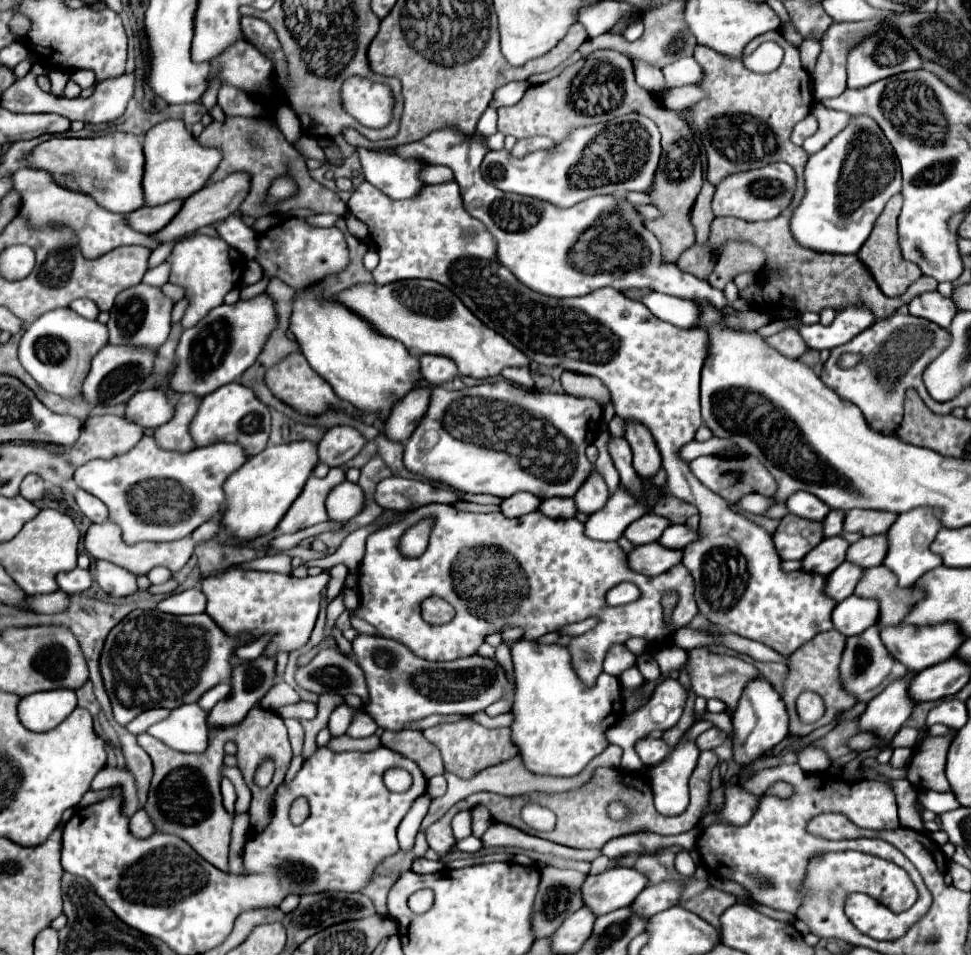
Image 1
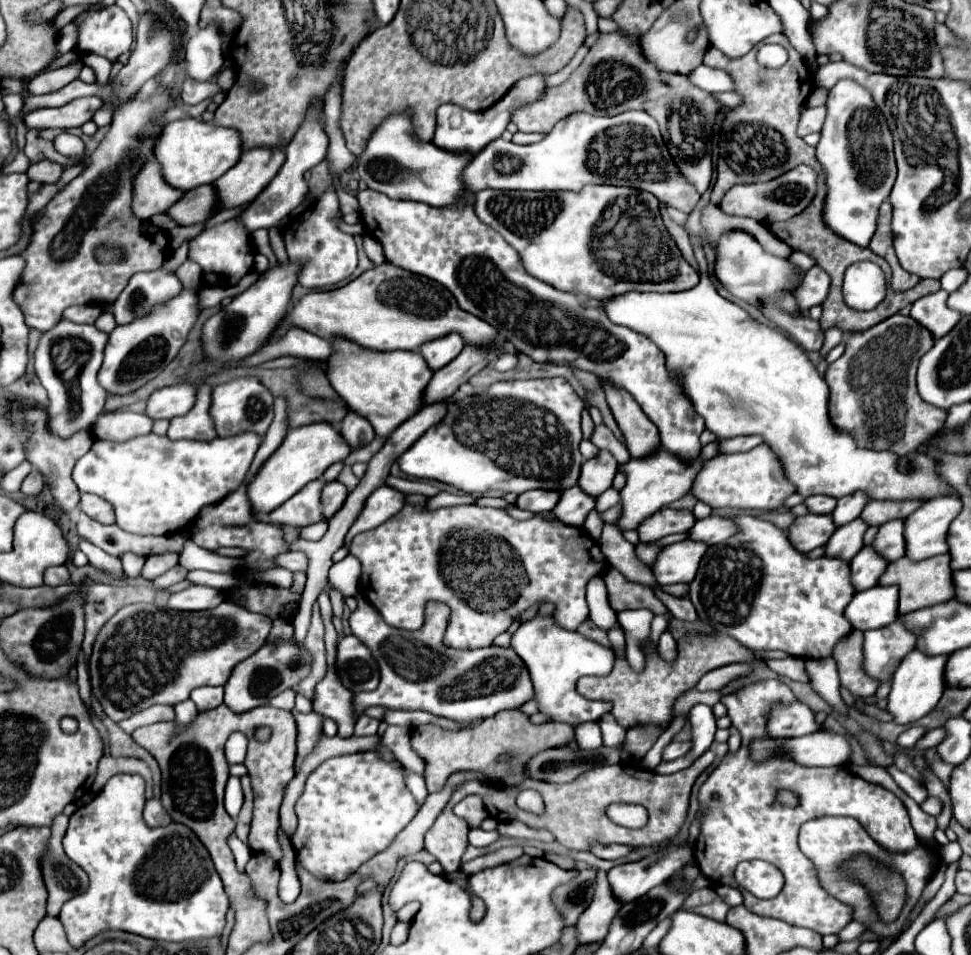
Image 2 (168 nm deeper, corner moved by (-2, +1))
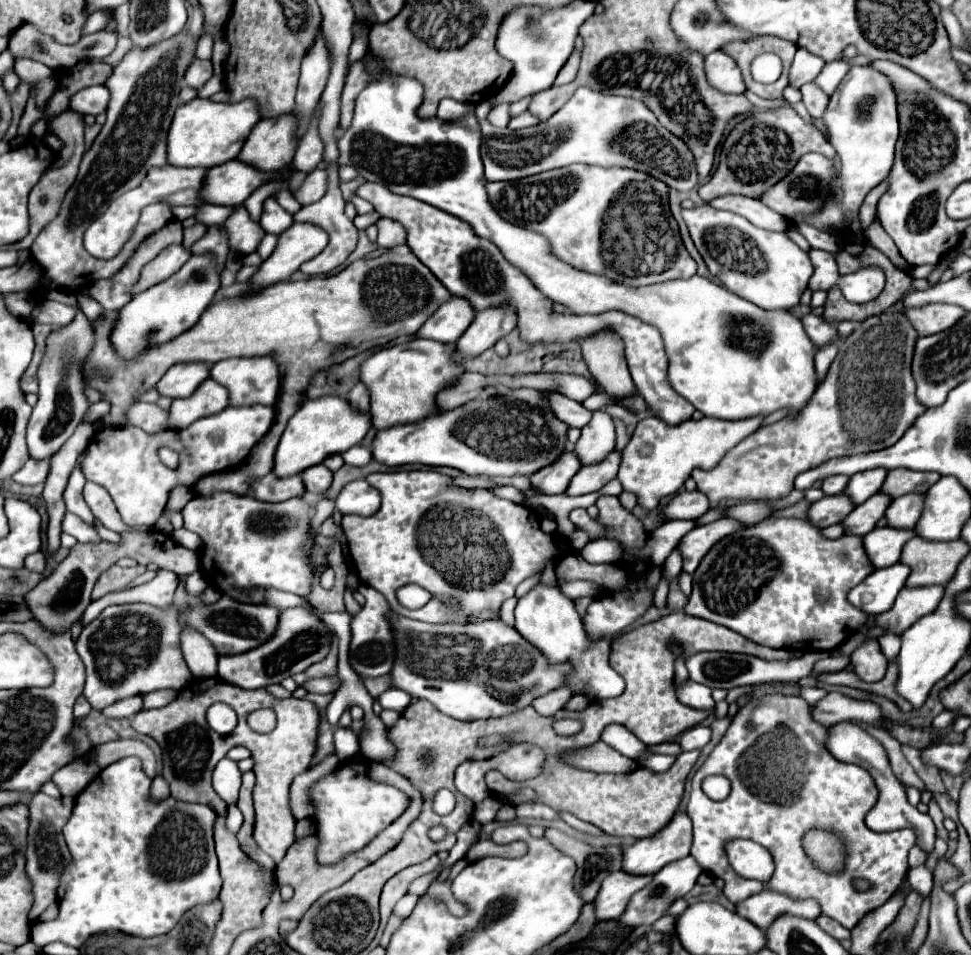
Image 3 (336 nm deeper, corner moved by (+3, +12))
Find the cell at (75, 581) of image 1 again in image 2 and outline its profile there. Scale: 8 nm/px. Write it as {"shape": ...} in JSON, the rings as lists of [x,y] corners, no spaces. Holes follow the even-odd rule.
{"shape":[[[65,565],[63,567],[51,567],[51,569],[47,569],[47,573],[45,573],[45,585],[57,587],[57,585],[65,585],[65,583],[71,583],[71,575],[69,575],[69,569]]]}

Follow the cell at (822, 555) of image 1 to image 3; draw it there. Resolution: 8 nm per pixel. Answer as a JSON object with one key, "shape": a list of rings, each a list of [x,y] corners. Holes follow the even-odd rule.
{"shape":[[[884,492],[874,494],[864,504],[858,504],[842,522],[846,526],[846,534],[866,536],[870,530],[876,528],[876,522],[884,518],[886,508],[892,504],[892,498]]]}

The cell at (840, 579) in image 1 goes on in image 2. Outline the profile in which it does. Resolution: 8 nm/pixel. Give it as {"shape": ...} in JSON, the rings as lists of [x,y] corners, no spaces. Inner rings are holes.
{"shape":[[[863,547],[857,557],[851,559],[849,569],[851,569],[851,583],[855,591],[865,591],[877,585],[879,573],[887,567],[887,561],[879,557],[871,547]]]}

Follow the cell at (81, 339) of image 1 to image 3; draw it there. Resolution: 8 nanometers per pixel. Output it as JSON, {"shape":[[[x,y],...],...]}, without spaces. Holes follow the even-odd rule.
{"shape":[[[78,312],[76,318],[58,330],[52,330],[46,340],[46,354],[42,366],[38,370],[40,378],[40,400],[34,406],[34,412],[28,422],[28,450],[36,460],[47,459],[60,450],[60,446],[74,434],[82,416],[88,410],[88,400],[84,396],[84,380],[82,380],[82,362],[94,344],[94,330],[88,318]]]}

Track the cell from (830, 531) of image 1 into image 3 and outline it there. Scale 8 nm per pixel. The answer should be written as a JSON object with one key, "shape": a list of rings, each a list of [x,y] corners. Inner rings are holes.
{"shape":[[[874,468],[874,470],[858,472],[858,474],[850,476],[850,482],[848,482],[844,492],[854,500],[854,504],[862,504],[882,488],[886,474],[888,474],[886,468]]]}

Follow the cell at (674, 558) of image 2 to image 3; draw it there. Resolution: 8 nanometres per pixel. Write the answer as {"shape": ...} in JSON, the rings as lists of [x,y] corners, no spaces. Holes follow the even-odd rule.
{"shape":[[[722,518],[712,524],[698,526],[694,532],[686,534],[686,538],[682,538],[682,542],[678,546],[682,552],[682,558],[684,558],[684,572],[694,574],[700,560],[708,554],[708,550],[714,544],[718,544],[724,536],[730,536],[730,534],[744,530],[744,528],[746,526],[734,518]]]}

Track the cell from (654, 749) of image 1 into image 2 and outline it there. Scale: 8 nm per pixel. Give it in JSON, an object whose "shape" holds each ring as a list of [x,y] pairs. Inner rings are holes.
{"shape":[[[671,741],[665,749],[663,749],[663,753],[661,753],[661,759],[663,761],[671,761],[671,759],[677,759],[677,757],[681,757],[683,753],[687,753],[691,749],[691,743],[687,741],[687,743],[679,743],[679,741]]]}

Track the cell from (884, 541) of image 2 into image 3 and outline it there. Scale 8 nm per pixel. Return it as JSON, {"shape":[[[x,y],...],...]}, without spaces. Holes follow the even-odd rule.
{"shape":[[[918,492],[896,498],[886,510],[888,524],[894,528],[914,528],[922,514],[924,500],[926,500],[926,494],[918,494]]]}

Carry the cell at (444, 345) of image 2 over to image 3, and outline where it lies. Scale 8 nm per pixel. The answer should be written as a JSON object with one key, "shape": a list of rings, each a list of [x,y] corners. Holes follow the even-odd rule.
{"shape":[[[452,296],[428,318],[426,326],[418,330],[418,338],[430,338],[444,344],[456,342],[466,332],[466,326],[470,326],[474,320],[474,314],[476,310],[466,298]]]}

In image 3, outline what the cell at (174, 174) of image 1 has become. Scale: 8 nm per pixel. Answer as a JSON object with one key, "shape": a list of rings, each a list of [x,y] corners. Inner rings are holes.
{"shape":[[[194,98],[188,104],[180,106],[174,114],[170,134],[168,134],[168,162],[172,166],[202,166],[212,168],[218,164],[224,164],[228,160],[234,160],[248,134],[260,120],[260,110],[256,100],[246,98],[236,104],[218,104],[204,98]]]}

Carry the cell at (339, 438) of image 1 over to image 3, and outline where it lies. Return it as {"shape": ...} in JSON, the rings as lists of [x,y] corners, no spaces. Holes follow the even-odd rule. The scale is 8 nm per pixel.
{"shape":[[[358,382],[358,384],[350,390],[348,400],[350,400],[350,404],[352,404],[354,408],[360,408],[362,412],[370,408],[370,392],[368,392],[368,388],[366,388],[362,382]]]}

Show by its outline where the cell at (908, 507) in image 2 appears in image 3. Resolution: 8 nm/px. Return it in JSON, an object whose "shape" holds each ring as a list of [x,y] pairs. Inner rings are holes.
{"shape":[[[890,470],[886,476],[886,482],[882,486],[882,492],[890,494],[892,498],[910,494],[910,492],[928,492],[932,484],[936,484],[940,476],[936,472],[914,472],[914,470]]]}

